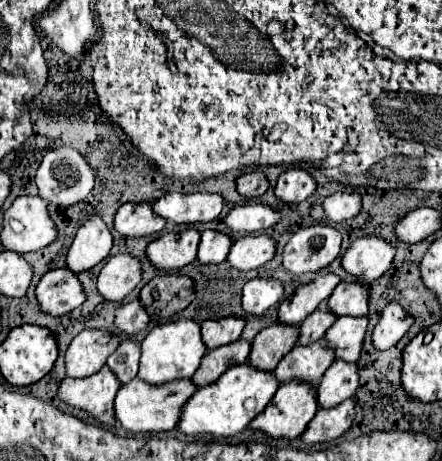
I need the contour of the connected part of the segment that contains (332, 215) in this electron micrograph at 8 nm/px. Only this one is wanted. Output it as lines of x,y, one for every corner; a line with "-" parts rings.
335,192
323,200
323,210
331,222
343,222
349,218
355,218
361,210
361,196

